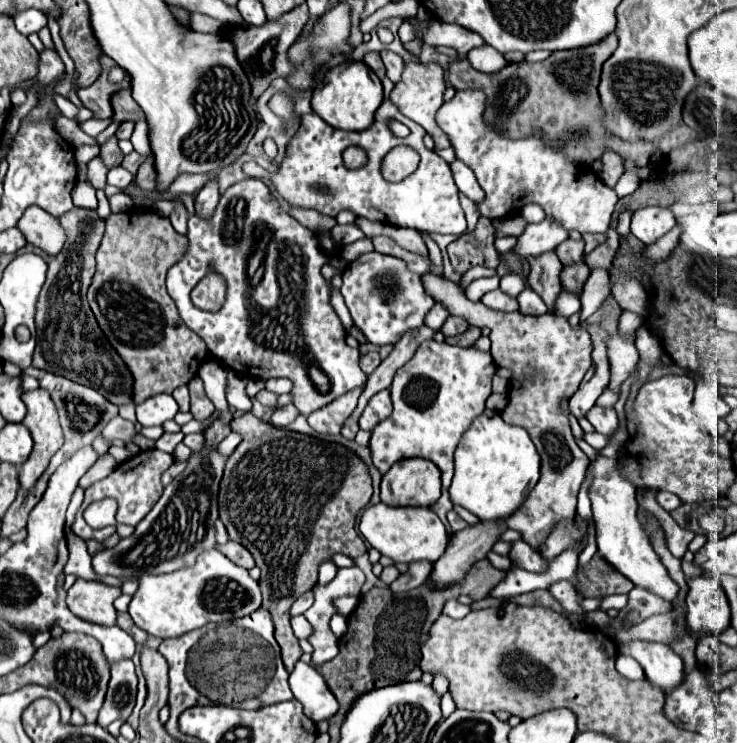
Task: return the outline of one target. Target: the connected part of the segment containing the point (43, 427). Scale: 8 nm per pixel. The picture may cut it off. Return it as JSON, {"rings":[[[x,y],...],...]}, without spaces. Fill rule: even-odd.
{"rings":[[[42,388],[34,392],[26,392],[22,400],[28,408],[22,424],[30,428],[30,434],[34,438],[34,450],[28,456],[28,460],[22,464],[18,480],[22,490],[30,490],[46,470],[50,458],[60,450],[62,428],[56,416],[56,406]]]}

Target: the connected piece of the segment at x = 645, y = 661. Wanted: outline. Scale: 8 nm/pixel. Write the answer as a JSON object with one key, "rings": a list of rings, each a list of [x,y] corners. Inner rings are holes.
{"rings":[[[630,640],[620,644],[618,650],[620,654],[628,654],[638,660],[646,678],[660,690],[676,688],[680,684],[684,668],[682,658],[670,646],[650,640]]]}

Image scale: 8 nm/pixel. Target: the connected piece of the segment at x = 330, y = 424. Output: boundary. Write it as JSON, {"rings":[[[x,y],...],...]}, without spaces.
{"rings":[[[364,386],[354,388],[342,396],[338,396],[336,400],[332,400],[330,404],[322,406],[320,410],[312,412],[308,416],[308,424],[316,430],[316,432],[326,432],[326,434],[340,434],[340,428],[346,420],[348,414],[352,414],[352,410],[356,408],[358,396],[362,394]]]}

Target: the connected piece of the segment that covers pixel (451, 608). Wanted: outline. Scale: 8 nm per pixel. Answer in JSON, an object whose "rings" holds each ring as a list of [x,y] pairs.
{"rings":[[[448,600],[442,612],[444,612],[446,616],[450,616],[450,618],[464,618],[464,616],[470,612],[470,608],[464,606],[464,604],[460,604],[458,600]]]}

